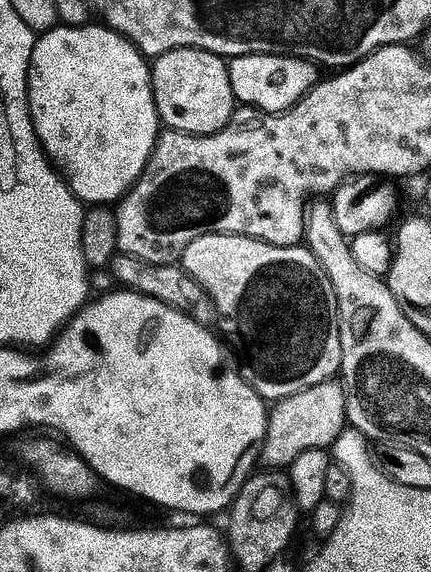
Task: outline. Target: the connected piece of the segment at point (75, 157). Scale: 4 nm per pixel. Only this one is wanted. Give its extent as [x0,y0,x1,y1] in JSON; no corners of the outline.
[29,25,163,205]

